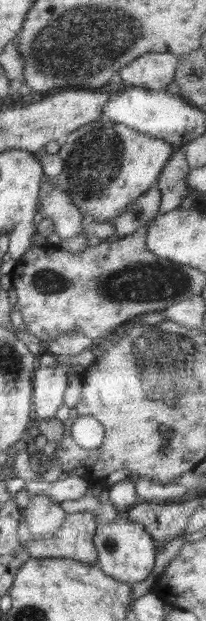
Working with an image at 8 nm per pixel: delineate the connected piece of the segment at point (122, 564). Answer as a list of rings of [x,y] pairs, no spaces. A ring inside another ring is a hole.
[[[120,517],[109,524],[99,523],[96,535],[93,537],[97,551],[96,563],[106,575],[114,579],[130,584],[138,583],[146,579],[154,567],[156,551],[153,540],[140,522],[132,522]]]

